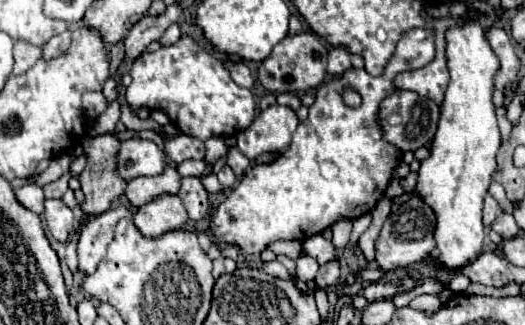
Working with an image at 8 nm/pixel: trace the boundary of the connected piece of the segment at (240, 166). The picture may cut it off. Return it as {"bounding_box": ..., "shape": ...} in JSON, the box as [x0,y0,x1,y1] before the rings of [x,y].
{"bounding_box":[227,147,249,175],"shape":[[[231,147],[231,151],[227,153],[227,165],[235,171],[235,175],[243,175],[243,171],[249,167],[249,159],[237,149],[237,147]]]}

